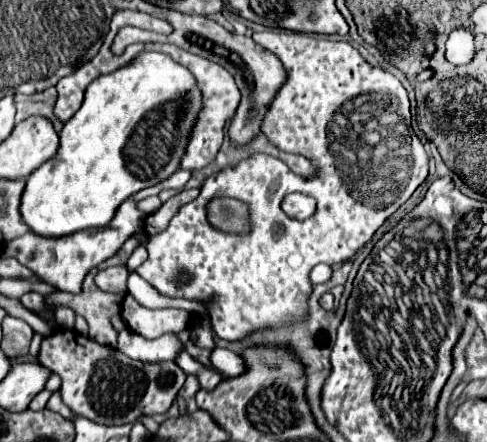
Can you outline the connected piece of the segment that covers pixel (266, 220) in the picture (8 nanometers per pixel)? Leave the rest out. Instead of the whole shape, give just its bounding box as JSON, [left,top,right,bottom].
[136,31,430,341]

